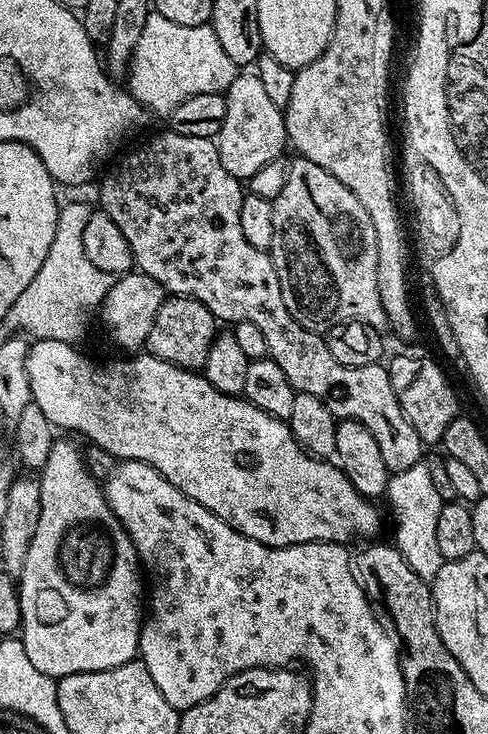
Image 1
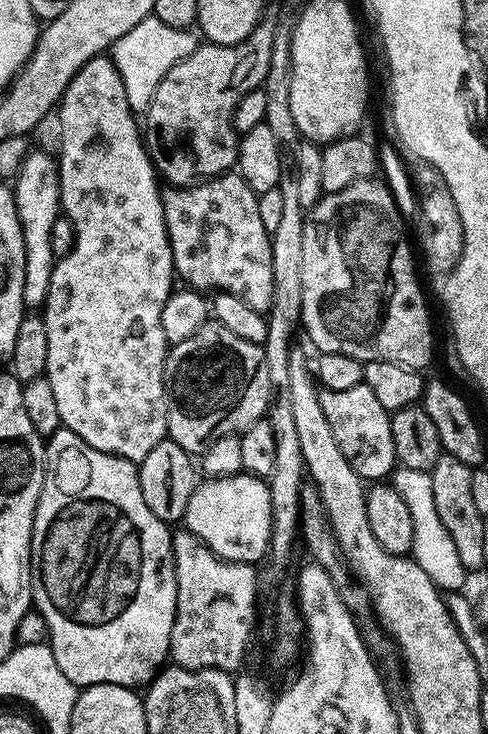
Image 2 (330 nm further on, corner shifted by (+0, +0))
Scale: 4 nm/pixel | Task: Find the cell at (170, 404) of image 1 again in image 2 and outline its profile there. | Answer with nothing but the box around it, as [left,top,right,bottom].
[182,474,271,565]

